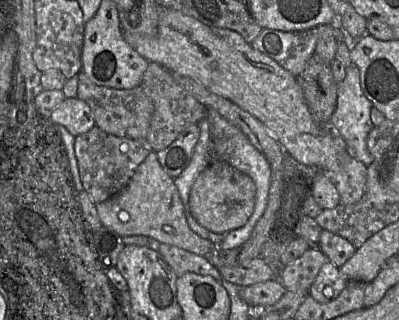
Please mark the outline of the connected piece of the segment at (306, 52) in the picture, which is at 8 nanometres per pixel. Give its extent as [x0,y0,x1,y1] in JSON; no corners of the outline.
[251,28,319,77]

